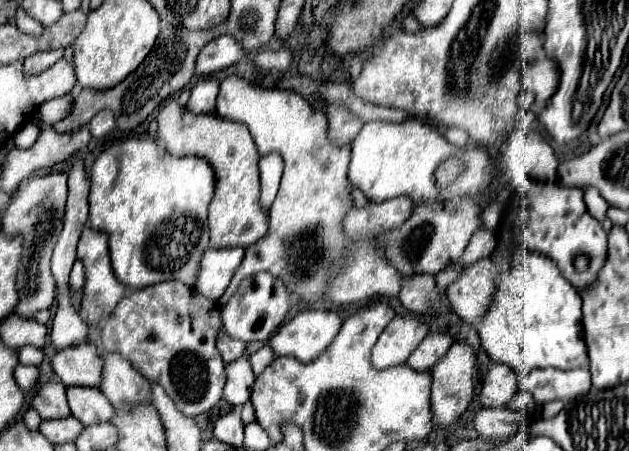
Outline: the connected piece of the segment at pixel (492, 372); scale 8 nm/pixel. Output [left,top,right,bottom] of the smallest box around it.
[478,363,518,409]

